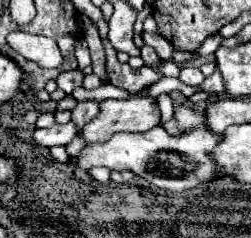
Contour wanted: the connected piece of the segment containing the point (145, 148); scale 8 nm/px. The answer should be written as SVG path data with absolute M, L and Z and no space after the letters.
M178 106L174 110L174 118L180 122L180 126L188 128L188 132L180 138L168 136L168 132L162 126L154 126L148 132L116 132L106 142L94 142L86 144L84 150L70 158L70 162L82 170L90 170L94 166L104 166L108 170L130 170L140 178L146 178L150 184L168 190L168 192L184 192L190 190L202 182L210 182L216 178L216 164L212 164L212 158L208 152L220 142L220 134L206 132L202 126L204 112L194 110L190 106Z

